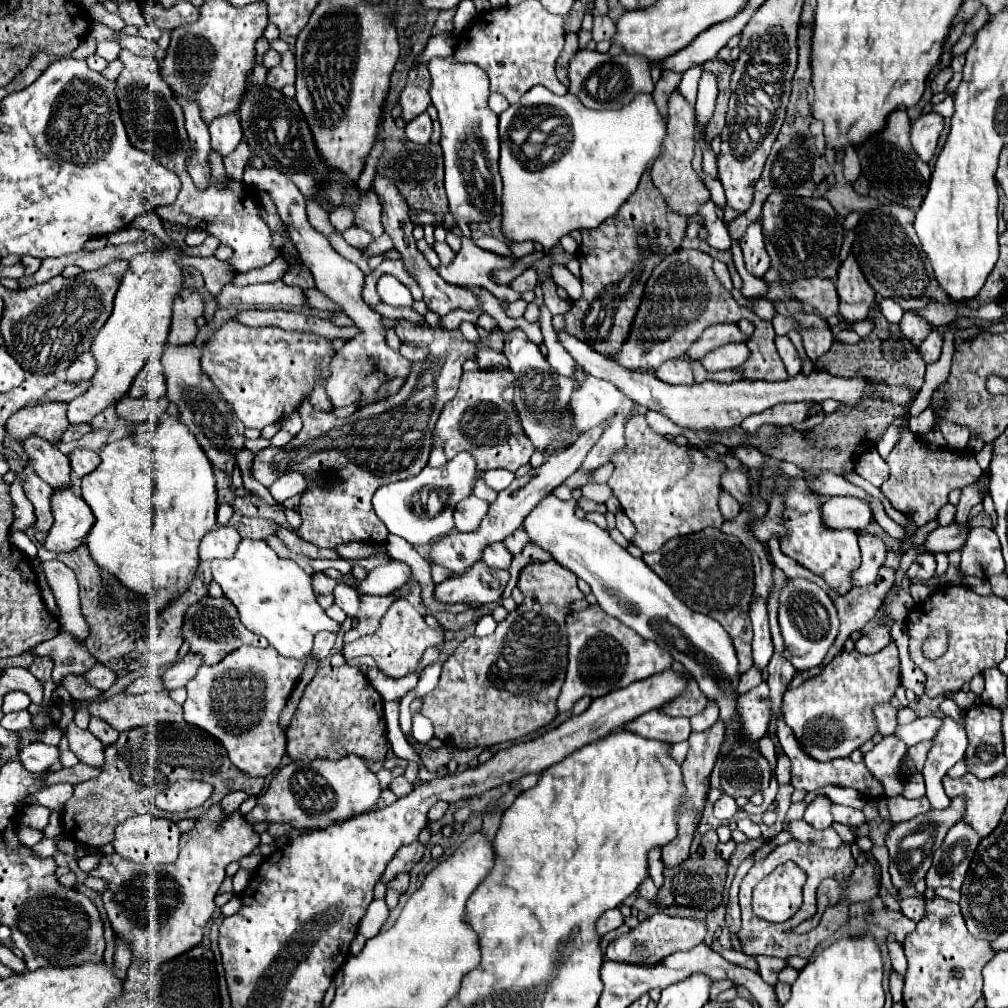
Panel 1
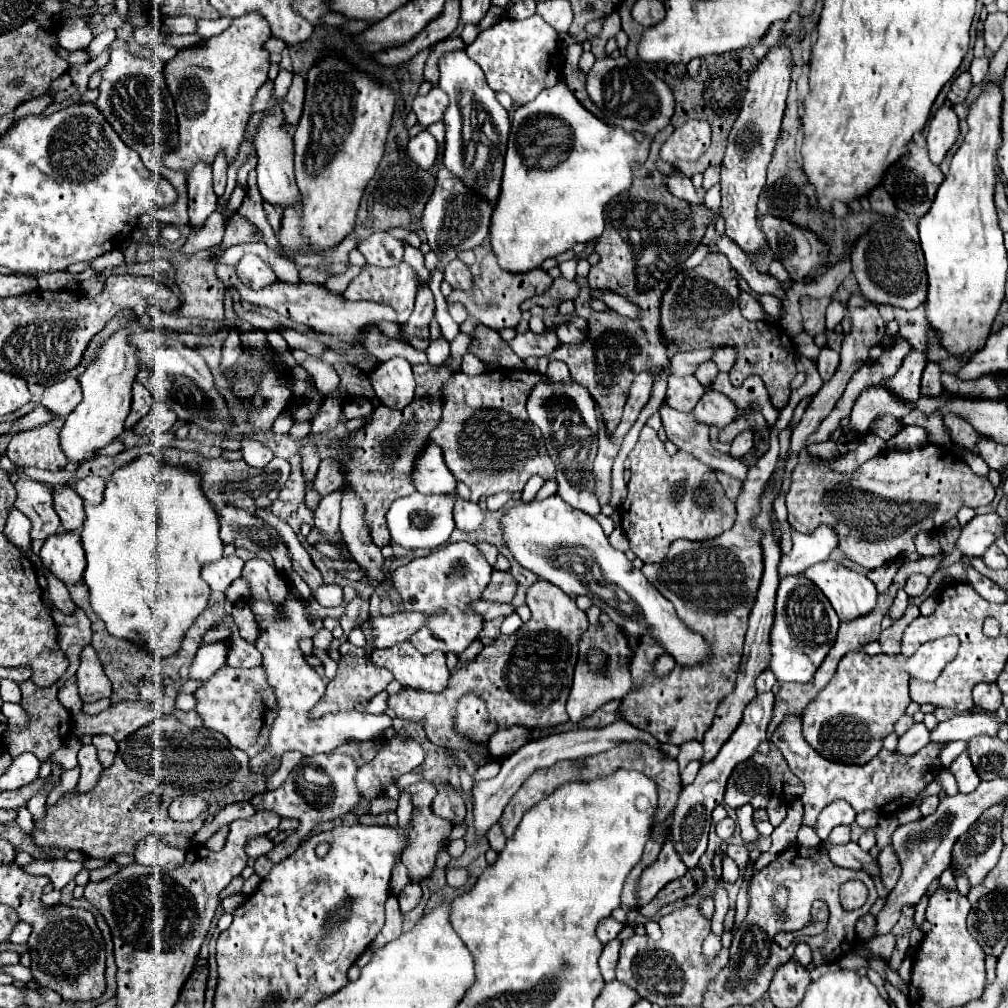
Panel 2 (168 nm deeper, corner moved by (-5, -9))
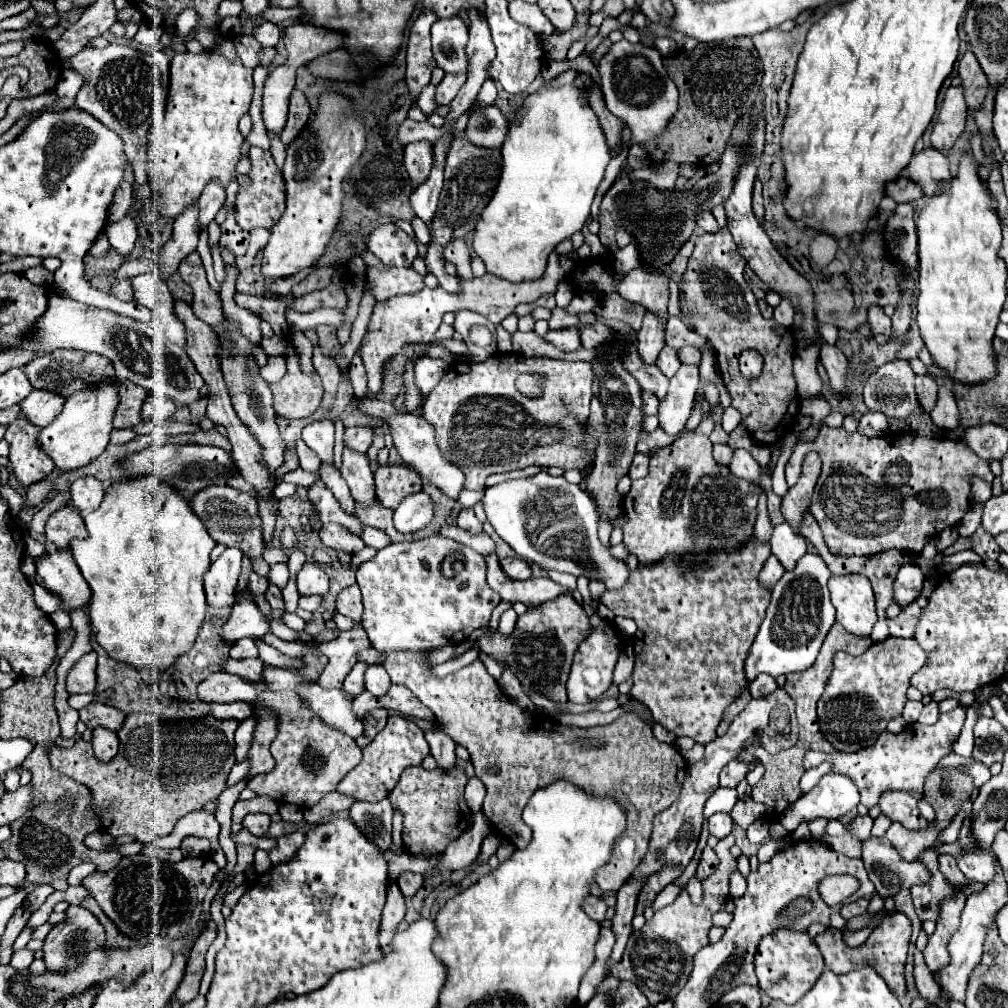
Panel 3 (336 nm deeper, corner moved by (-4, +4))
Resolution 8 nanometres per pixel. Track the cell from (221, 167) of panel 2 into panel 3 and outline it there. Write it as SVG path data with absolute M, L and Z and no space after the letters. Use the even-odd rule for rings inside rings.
M210 182L202 190L200 200L198 200L198 208L200 208L200 228L206 228L214 220L214 216L222 208L224 200L226 200L226 192L216 182Z

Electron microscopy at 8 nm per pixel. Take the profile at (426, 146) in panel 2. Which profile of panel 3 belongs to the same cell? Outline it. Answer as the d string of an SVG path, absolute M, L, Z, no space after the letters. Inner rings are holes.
M414 142L404 148L404 166L410 176L410 188L416 190L428 178L432 168L430 142Z

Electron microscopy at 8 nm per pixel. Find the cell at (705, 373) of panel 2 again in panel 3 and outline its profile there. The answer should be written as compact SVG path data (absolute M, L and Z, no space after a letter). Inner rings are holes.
M684 346L684 348L680 348L678 350L678 356L680 356L680 362L682 364L694 364L694 366L698 366L700 364L700 352L696 350L696 348L692 348L692 346Z

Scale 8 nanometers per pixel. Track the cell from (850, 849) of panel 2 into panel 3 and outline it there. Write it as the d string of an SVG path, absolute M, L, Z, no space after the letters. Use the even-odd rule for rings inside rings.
M882 836L882 838L868 838L864 842L864 848L862 848L862 860L864 860L864 866L866 866L866 872L870 874L870 880L874 882L876 886L876 892L880 896L896 896L902 888L910 888L910 886L916 886L916 884L928 884L932 874L928 872L928 868L922 864L920 858L908 862L904 860L896 848L892 848L892 844L888 844L888 838Z

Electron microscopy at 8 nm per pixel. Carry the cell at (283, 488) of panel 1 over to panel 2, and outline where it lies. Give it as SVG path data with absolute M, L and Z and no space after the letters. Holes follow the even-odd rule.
M323 459L319 465L319 471L315 473L315 479L305 481L305 491L315 489L321 497L341 487L343 487L343 465L333 459Z

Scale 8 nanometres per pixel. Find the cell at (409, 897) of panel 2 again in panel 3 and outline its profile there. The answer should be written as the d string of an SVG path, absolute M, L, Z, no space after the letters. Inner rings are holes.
M402 872L396 882L398 882L400 892L402 892L404 896L414 896L416 890L422 886L424 876L422 876L422 874L416 874L416 872Z

